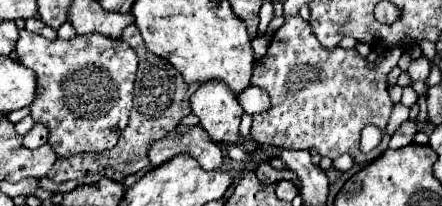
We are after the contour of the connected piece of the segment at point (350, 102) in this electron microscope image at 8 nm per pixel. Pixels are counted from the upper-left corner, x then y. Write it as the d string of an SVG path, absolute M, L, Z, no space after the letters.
M290 16L284 18L284 24L274 32L268 52L264 58L256 60L254 64L254 74L252 74L252 84L262 86L268 94L270 94L270 110L268 112L260 112L252 116L252 126L250 126L250 138L258 144L258 146L282 146L282 148L296 148L296 150L316 150L322 158L338 158L340 154L348 152L358 164L368 164L372 160L376 160L390 142L390 134L384 132L382 142L378 148L374 148L370 154L360 152L358 142L360 142L360 130L366 124L376 124L382 130L386 130L390 114L392 114L392 100L388 96L388 82L386 82L386 74L398 64L398 58L404 52L388 52L386 58L382 60L380 68L372 70L366 62L366 58L362 58L354 48L352 50L344 50L340 46L336 46L334 50L326 50L320 46L320 42L316 40L310 22L302 20L300 16Z

